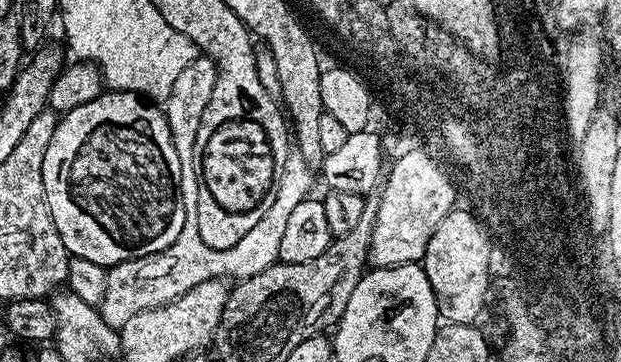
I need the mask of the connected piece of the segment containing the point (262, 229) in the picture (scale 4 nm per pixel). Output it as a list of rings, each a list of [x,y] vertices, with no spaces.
[[[294,151],[287,157],[284,163],[284,175],[276,195],[276,203],[236,243],[227,249],[210,249],[204,239],[200,239],[200,227],[198,226],[197,208],[187,208],[184,227],[180,235],[176,235],[176,243],[172,247],[164,247],[164,251],[144,255],[136,259],[128,259],[119,265],[112,265],[106,269],[107,289],[100,304],[100,312],[105,323],[114,330],[121,331],[124,323],[132,319],[132,315],[140,315],[140,311],[148,311],[152,307],[160,307],[172,303],[180,295],[192,291],[205,281],[217,281],[222,278],[233,280],[246,280],[252,275],[260,274],[268,266],[277,264],[280,255],[280,239],[284,235],[288,219],[300,202],[311,196],[310,188],[316,181],[315,170],[302,158],[301,153]]]

